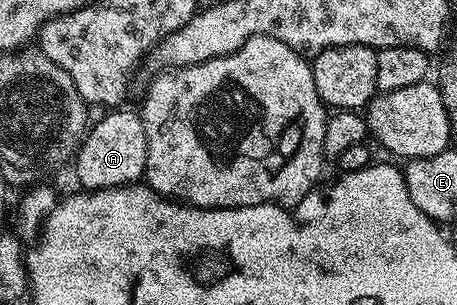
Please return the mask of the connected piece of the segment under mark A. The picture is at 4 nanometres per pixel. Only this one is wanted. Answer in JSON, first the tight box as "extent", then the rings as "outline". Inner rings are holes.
{"extent":[73,109,147,191],"outline":[[[111,109],[99,120],[90,124],[89,130],[73,156],[73,168],[79,178],[78,186],[88,191],[110,187],[130,187],[144,178],[147,170],[147,142],[142,114],[138,110]]]}

